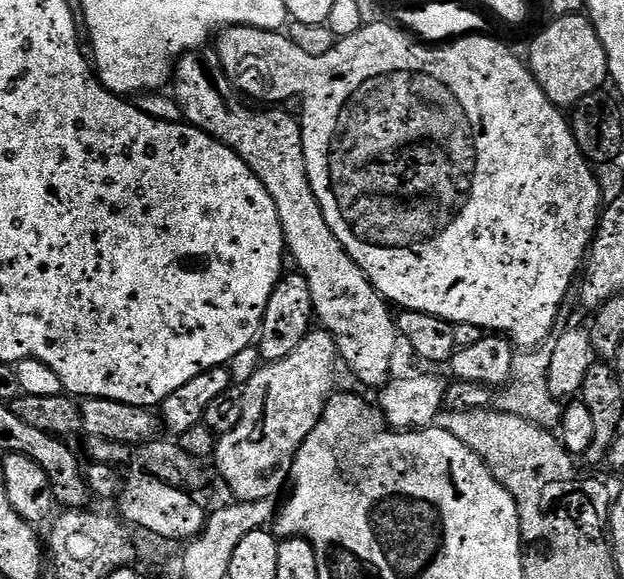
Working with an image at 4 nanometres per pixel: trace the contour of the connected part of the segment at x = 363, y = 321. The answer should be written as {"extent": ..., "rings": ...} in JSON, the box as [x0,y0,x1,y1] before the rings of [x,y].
{"extent":[172,52,399,386],"rings":[[[190,52],[177,59],[172,86],[172,93],[181,105],[182,119],[236,152],[267,188],[267,196],[271,196],[275,212],[279,212],[288,257],[297,261],[296,269],[307,280],[316,321],[337,342],[340,361],[349,365],[350,372],[363,385],[385,386],[391,377],[389,369],[393,366],[397,342],[399,346],[397,323],[394,315],[389,315],[385,299],[369,283],[343,244],[339,244],[323,216],[323,208],[307,176],[300,121],[294,115],[292,118],[285,108],[252,110],[244,106],[217,58],[208,58],[205,52]]]}

